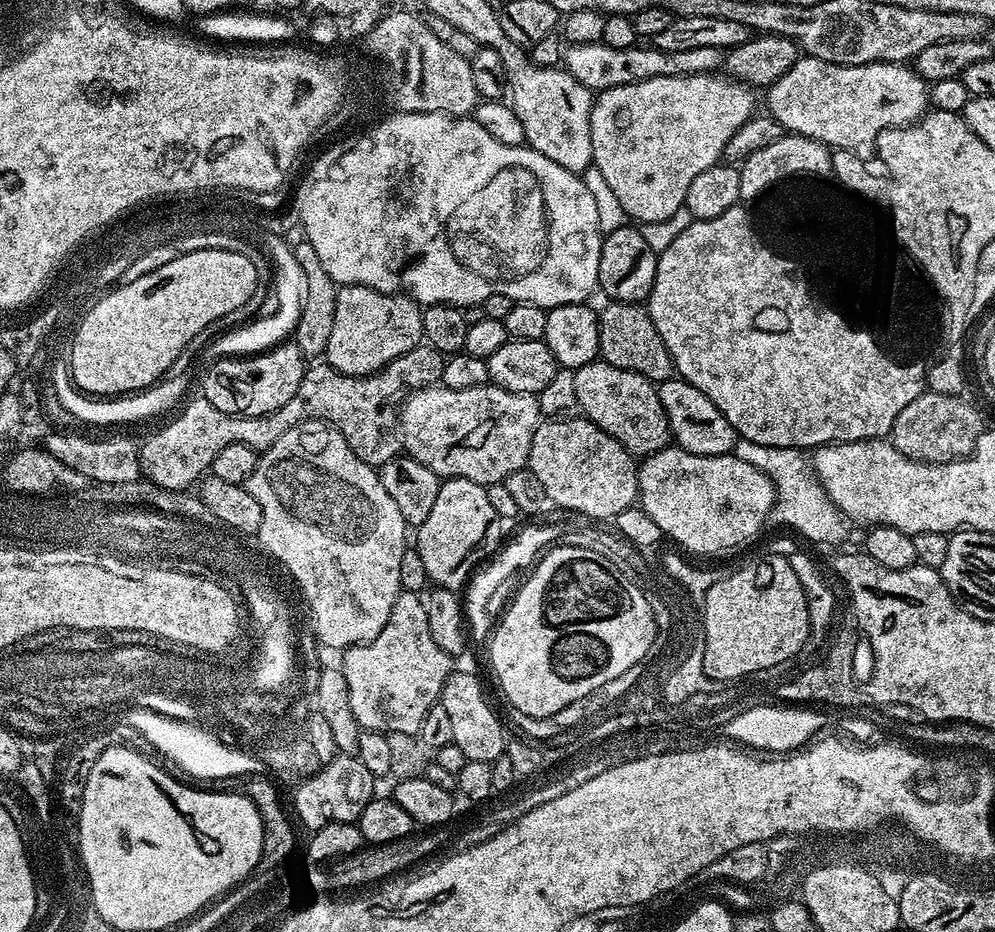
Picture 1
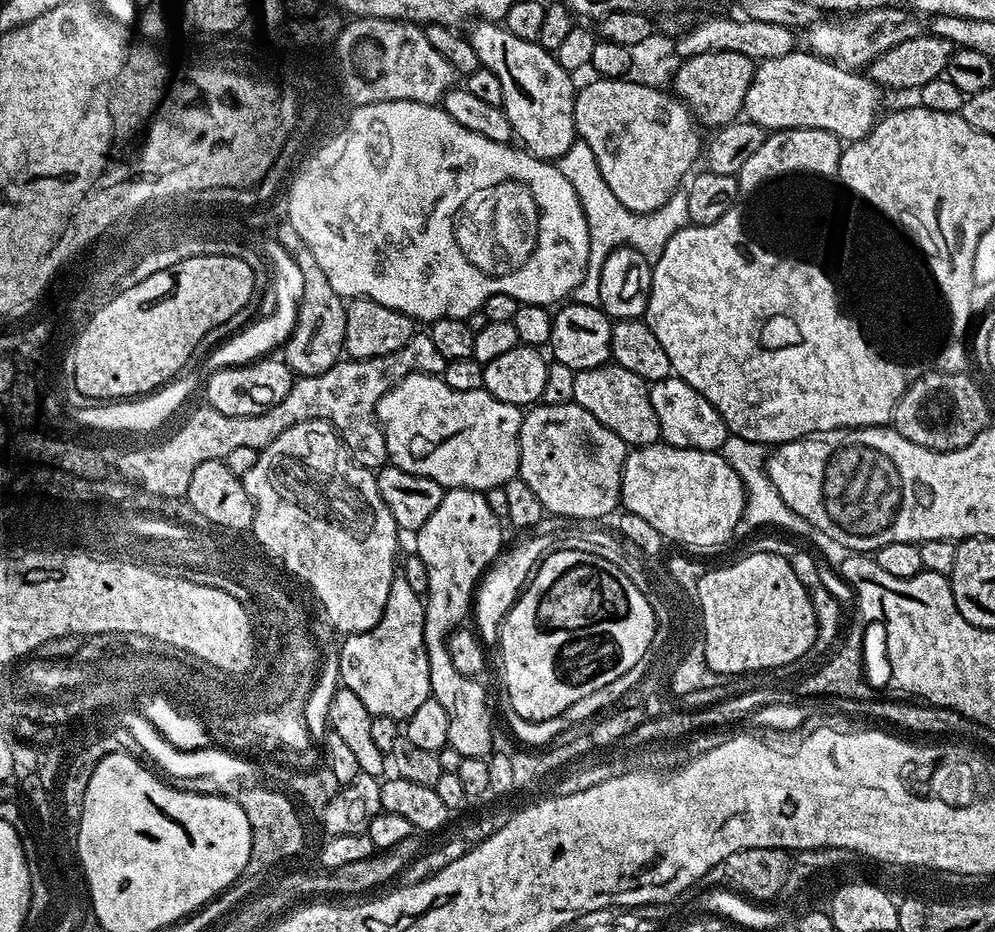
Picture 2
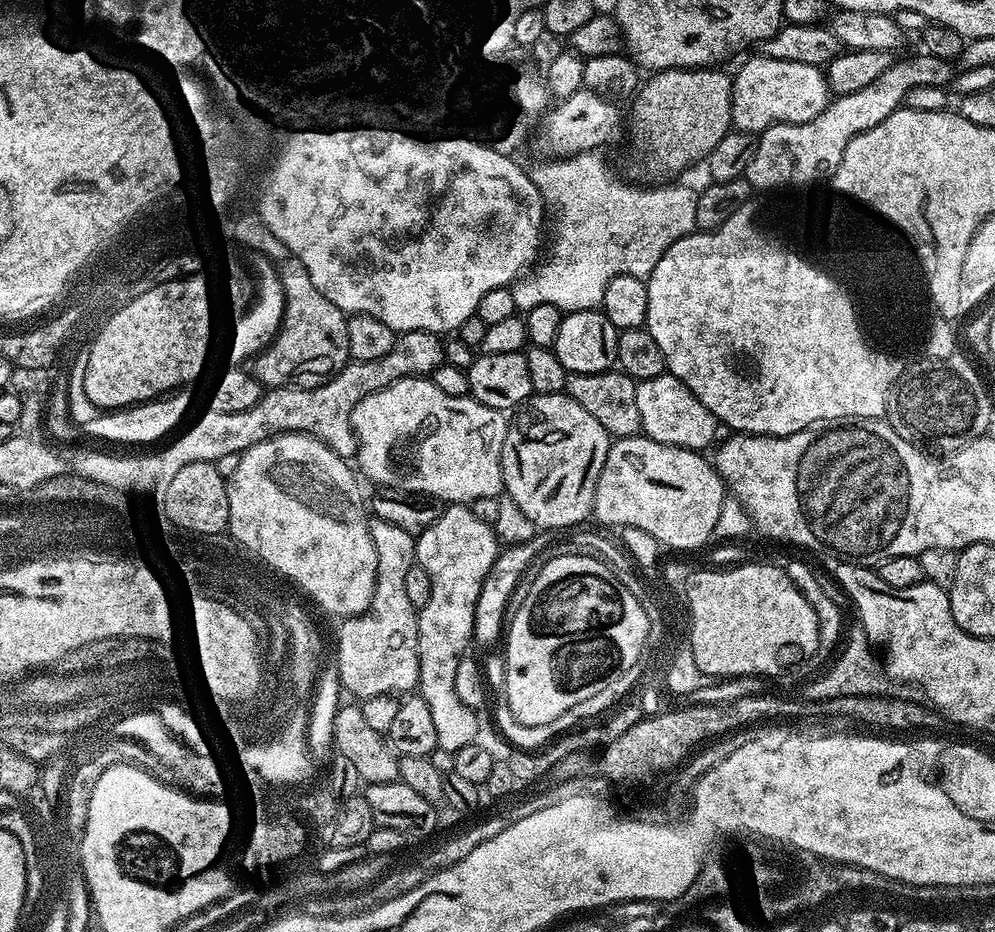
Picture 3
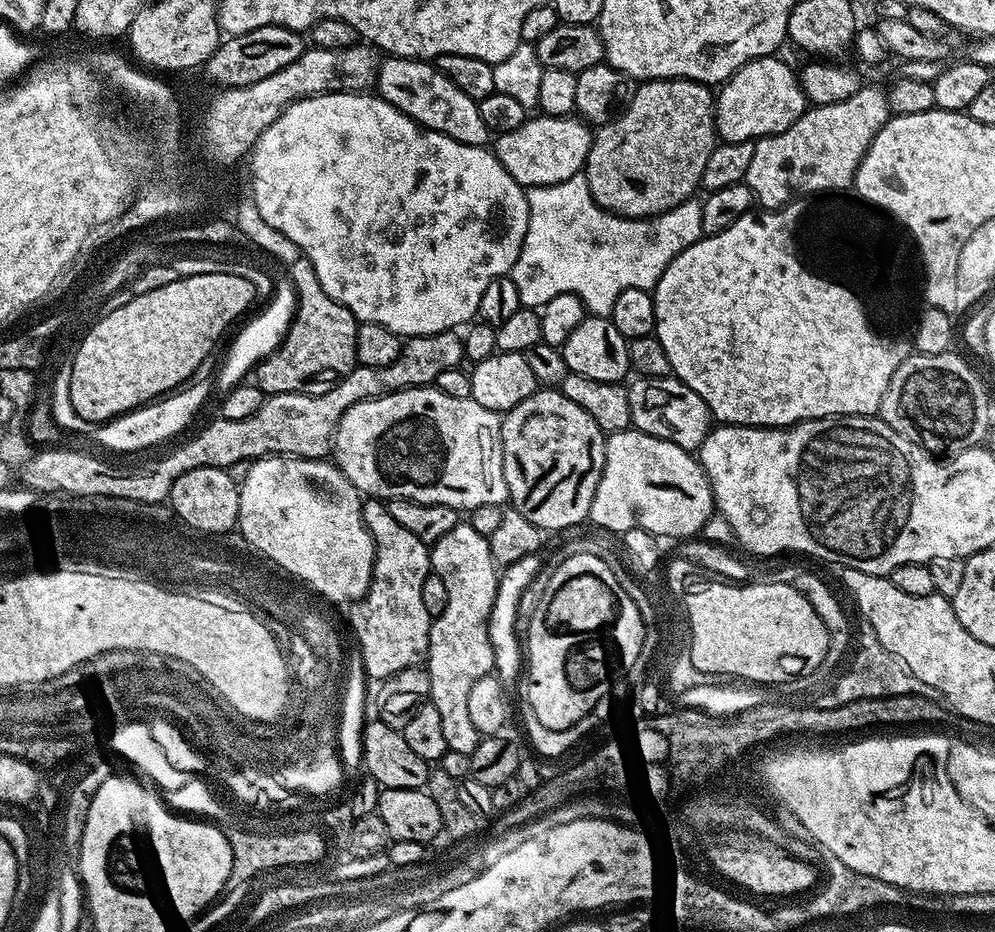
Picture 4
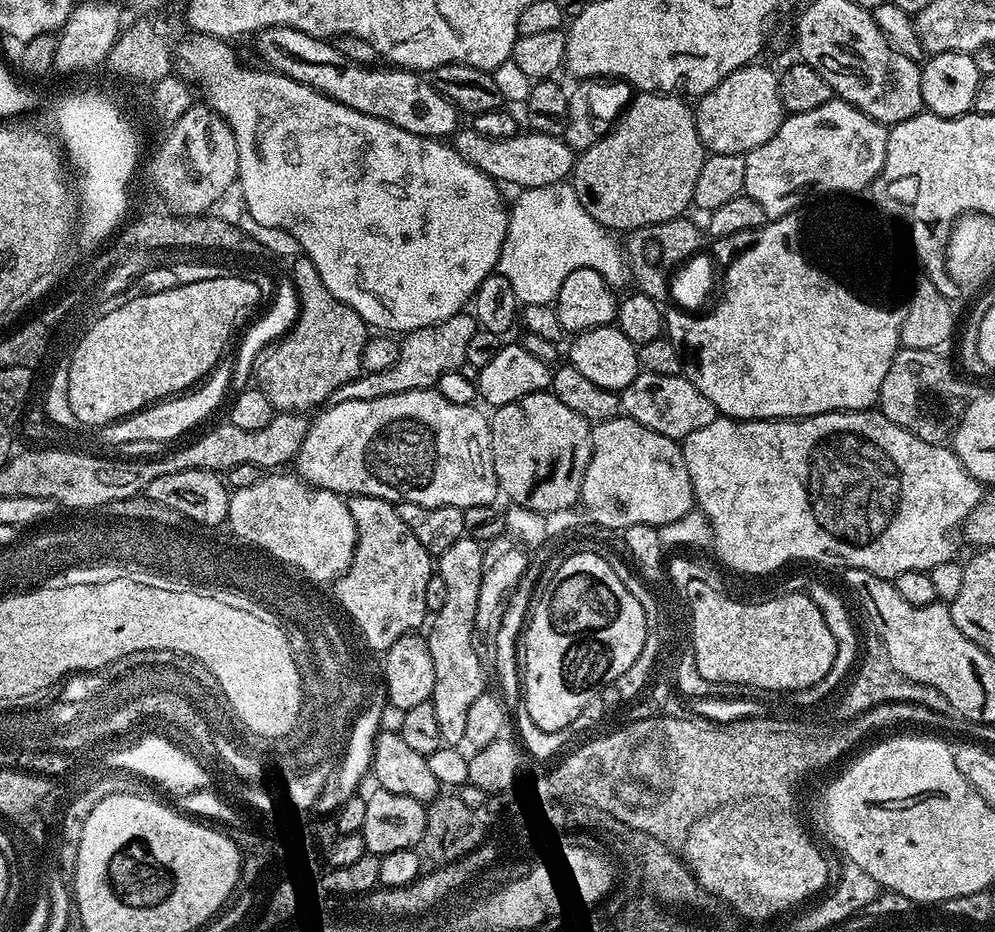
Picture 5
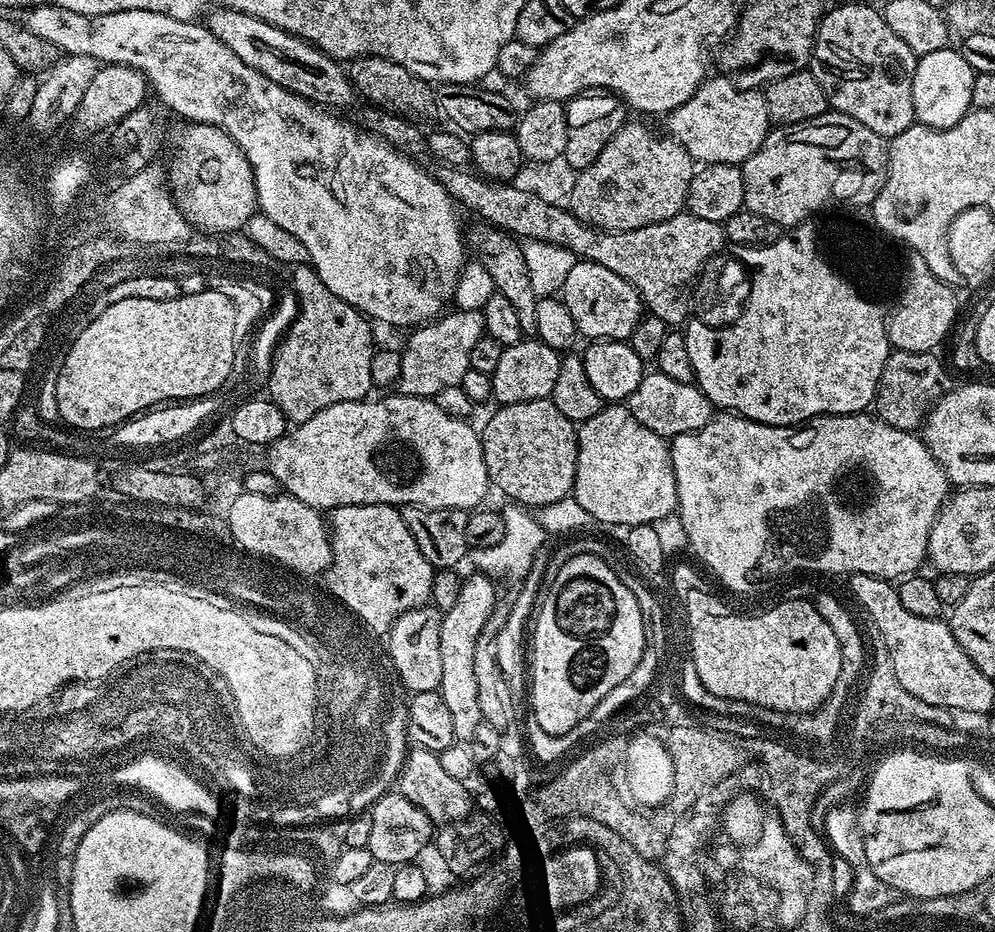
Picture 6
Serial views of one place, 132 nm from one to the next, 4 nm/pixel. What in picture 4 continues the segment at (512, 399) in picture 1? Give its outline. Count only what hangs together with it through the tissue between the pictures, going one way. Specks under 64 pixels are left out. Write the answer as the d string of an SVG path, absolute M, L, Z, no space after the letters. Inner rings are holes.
M435 386L404 388L400 392L386 392L373 400L358 402L354 406L350 406L350 410L346 410L346 414L342 414L334 437L334 456L336 452L334 463L342 470L345 478L368 498L385 502L413 500L423 504L450 506L457 510L467 510L474 506L486 506L487 504L503 505L508 500L508 487L504 477L504 448L500 445L500 421L501 417L497 413L486 410L486 406L478 406L478 402L466 398L450 398L450 394L442 394L442 390L438 390Z

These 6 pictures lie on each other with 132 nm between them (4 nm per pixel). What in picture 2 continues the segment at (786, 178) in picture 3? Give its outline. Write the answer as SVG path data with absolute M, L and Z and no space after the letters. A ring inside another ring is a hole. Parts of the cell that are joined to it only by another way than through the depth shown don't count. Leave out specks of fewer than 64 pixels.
M787 128L781 132L773 131L766 138L766 142L762 142L762 147L746 161L746 166L742 166L738 177L740 191L751 194L777 178L788 178L793 174L835 177L835 172L840 168L840 147L840 137L826 130Z

